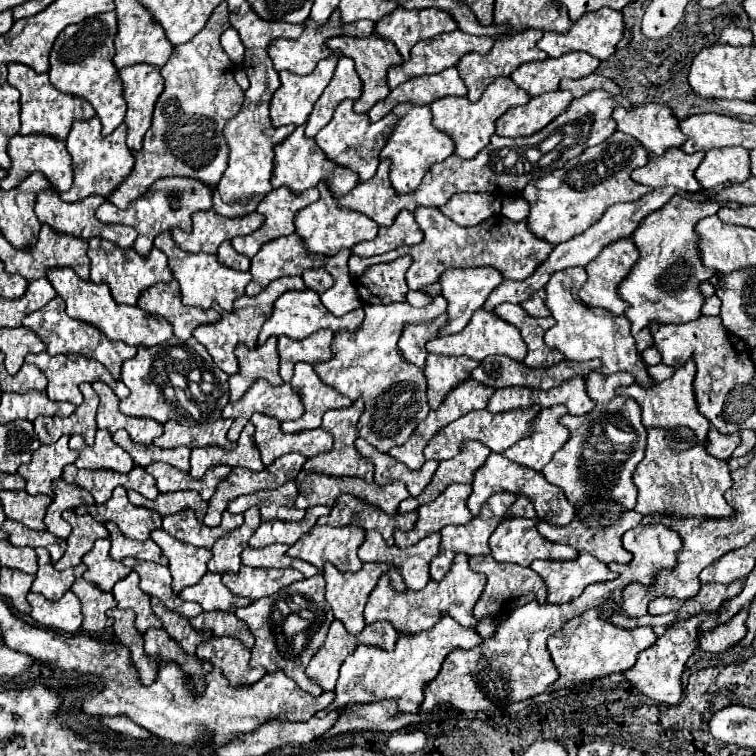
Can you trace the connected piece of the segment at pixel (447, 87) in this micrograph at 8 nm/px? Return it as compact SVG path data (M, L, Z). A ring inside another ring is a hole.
M449 67L437 75L421 75L401 83L383 101L375 103L367 115L371 121L379 121L399 103L411 101L415 105L427 105L433 103L433 99L441 99L445 95L457 95L457 97L467 95L467 87L455 67Z

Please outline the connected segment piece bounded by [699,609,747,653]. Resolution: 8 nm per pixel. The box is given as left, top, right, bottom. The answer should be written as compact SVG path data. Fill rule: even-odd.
M741 609L727 623L723 623L711 631L701 631L699 647L703 651L711 651L711 653L727 651L729 647L733 647L735 643L739 643L745 637L745 633L747 633L745 619L747 619L747 609Z

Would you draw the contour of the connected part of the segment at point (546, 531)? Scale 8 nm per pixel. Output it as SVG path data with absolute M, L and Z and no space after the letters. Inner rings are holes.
M625 511L625 513L621 513L621 517L619 517L619 527L609 525L609 527L593 529L593 527L587 527L579 517L575 517L575 519L573 519L569 525L565 525L565 527L557 527L557 525L549 525L549 523L545 523L545 521L539 521L539 523L537 523L537 529L539 529L539 533L541 533L545 539L555 541L555 543L563 543L563 545L571 545L571 547L575 547L577 551L585 549L587 553L591 553L593 557L597 557L597 559L603 561L603 563L611 563L611 561L615 561L615 563L629 563L629 561L633 559L633 555L629 555L629 551L623 549L621 537L623 537L625 531L637 527L637 525L641 523L641 517L643 517L643 515L637 513L637 511Z

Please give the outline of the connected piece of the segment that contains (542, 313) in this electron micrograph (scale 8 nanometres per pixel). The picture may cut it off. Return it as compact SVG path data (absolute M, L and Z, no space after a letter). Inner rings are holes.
M543 289L535 291L527 301L521 303L521 307L531 317L547 317L549 315L549 309L545 307L545 291Z

